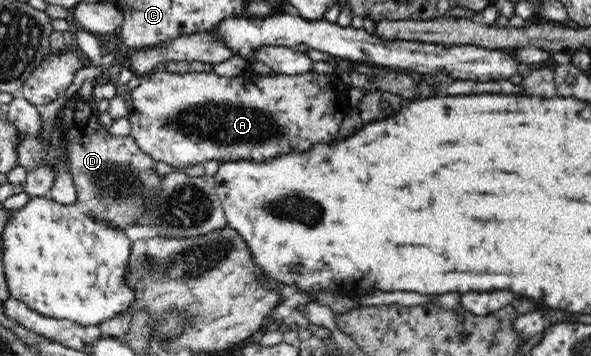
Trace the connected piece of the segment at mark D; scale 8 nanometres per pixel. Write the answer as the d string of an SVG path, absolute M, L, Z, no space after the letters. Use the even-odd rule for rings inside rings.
M115 66L110 71L111 78L106 83L94 82L92 102L84 101L78 96L67 102L57 114L49 136L43 137L43 128L39 136L26 136L22 132L17 132L17 153L19 165L25 167L27 173L31 172L43 164L42 160L50 147L50 142L57 134L56 174L66 166L75 181L76 200L79 199L89 207L91 217L125 231L129 226L138 226L138 220L144 213L144 200L156 196L163 177L159 177L154 171L157 162L147 156L147 153L141 152L134 138L130 135L113 136L108 133L107 127L99 124L98 117L101 113L96 105L103 99L110 101L117 95L118 74L121 68ZM44 141L47 145L43 145Z

